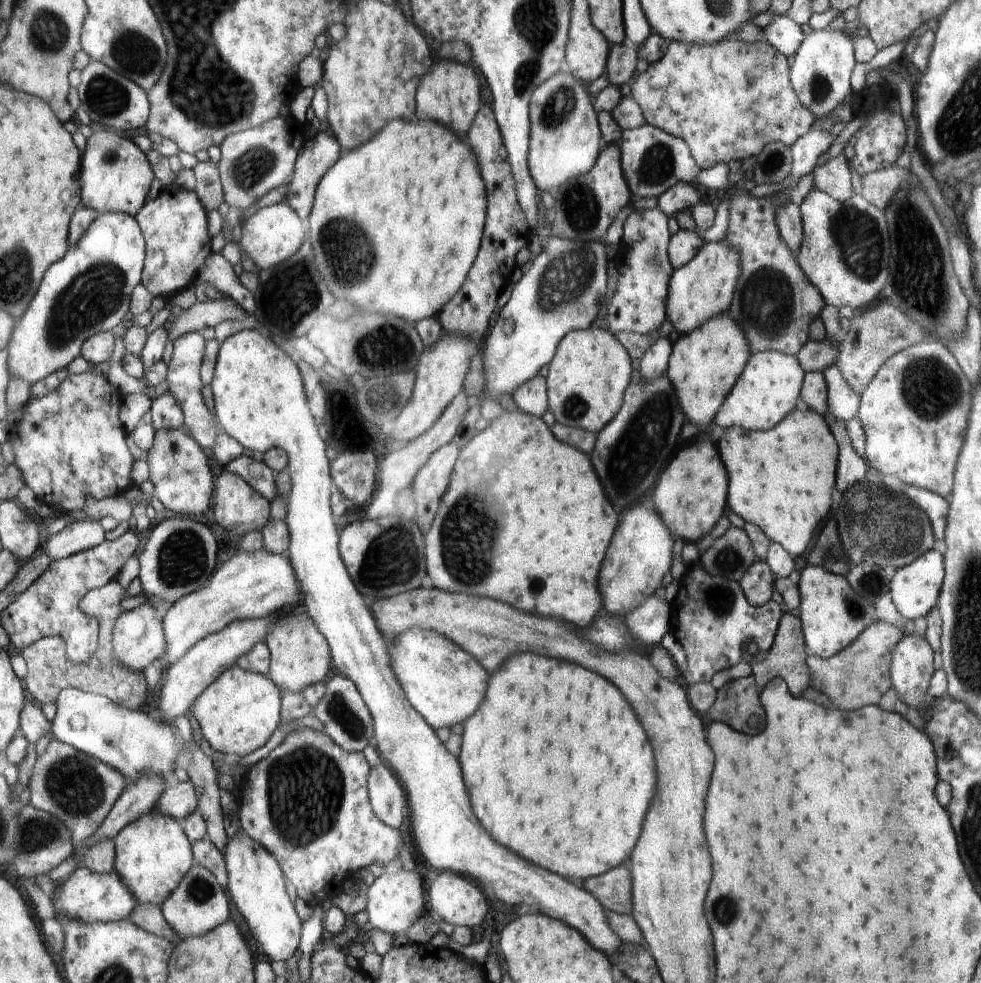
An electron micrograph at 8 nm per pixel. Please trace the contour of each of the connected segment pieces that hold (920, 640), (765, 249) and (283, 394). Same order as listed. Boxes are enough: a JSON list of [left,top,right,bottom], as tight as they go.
[[892,633,934,707],[725,183,826,355],[209,329,622,956]]

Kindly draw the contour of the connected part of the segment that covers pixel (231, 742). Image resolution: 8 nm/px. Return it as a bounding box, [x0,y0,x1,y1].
[189,666,280,759]

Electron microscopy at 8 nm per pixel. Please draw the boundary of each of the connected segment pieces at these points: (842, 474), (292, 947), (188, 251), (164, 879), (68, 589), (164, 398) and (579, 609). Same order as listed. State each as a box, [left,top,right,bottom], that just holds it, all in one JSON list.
[[824,415,868,492],[224,834,302,961],[137,185,210,298],[113,810,193,906],[1,529,138,663],[151,393,185,429],[426,410,618,629]]

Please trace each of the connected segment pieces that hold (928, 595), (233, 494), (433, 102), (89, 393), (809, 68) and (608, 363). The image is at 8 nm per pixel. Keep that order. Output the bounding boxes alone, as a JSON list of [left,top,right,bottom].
[[889,548,945,620],[214,469,270,538],[418,60,481,138],[11,373,134,514],[790,27,856,119],[545,326,632,433]]

